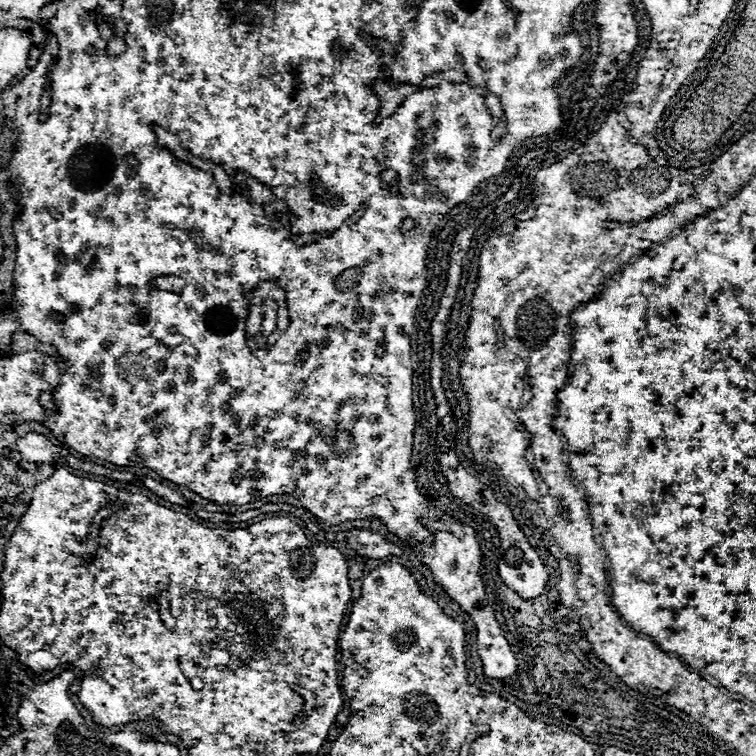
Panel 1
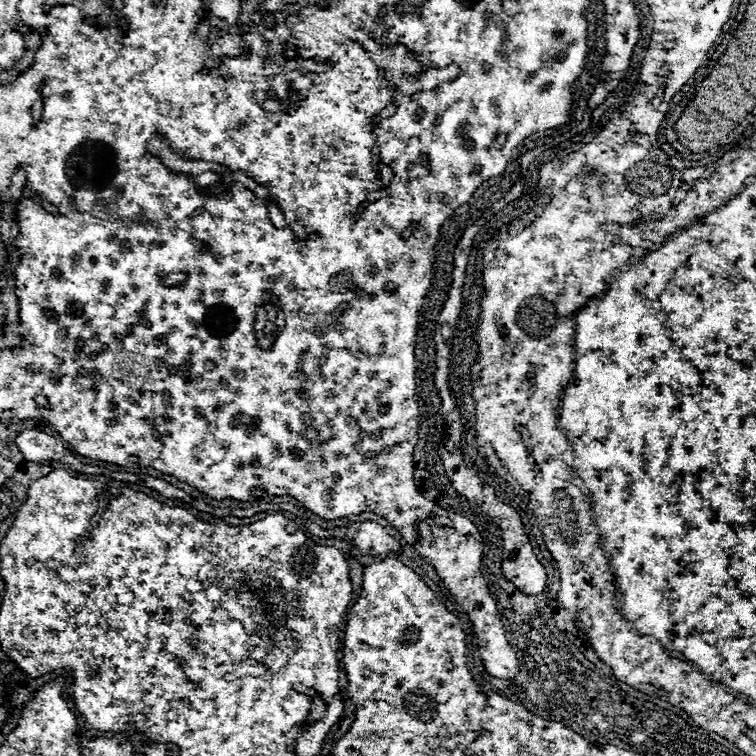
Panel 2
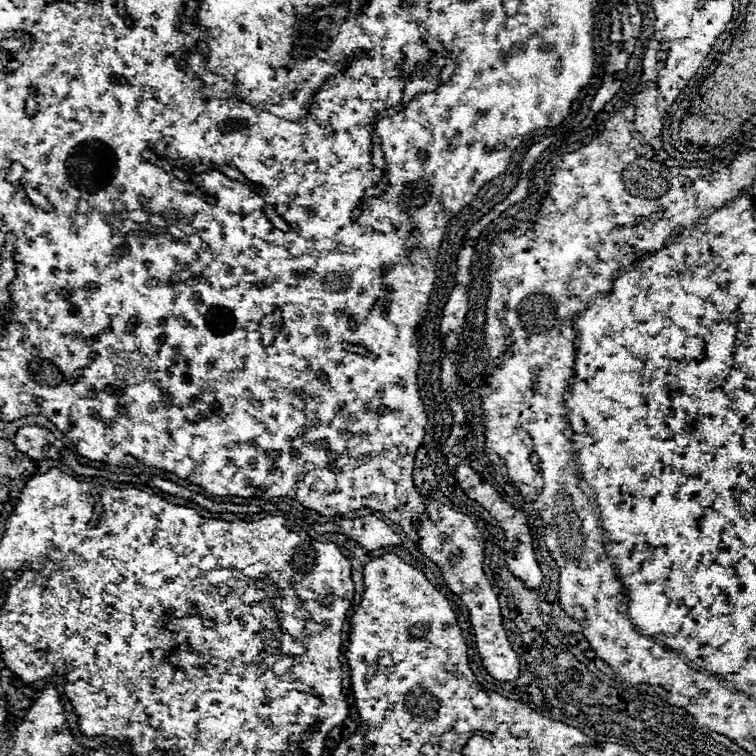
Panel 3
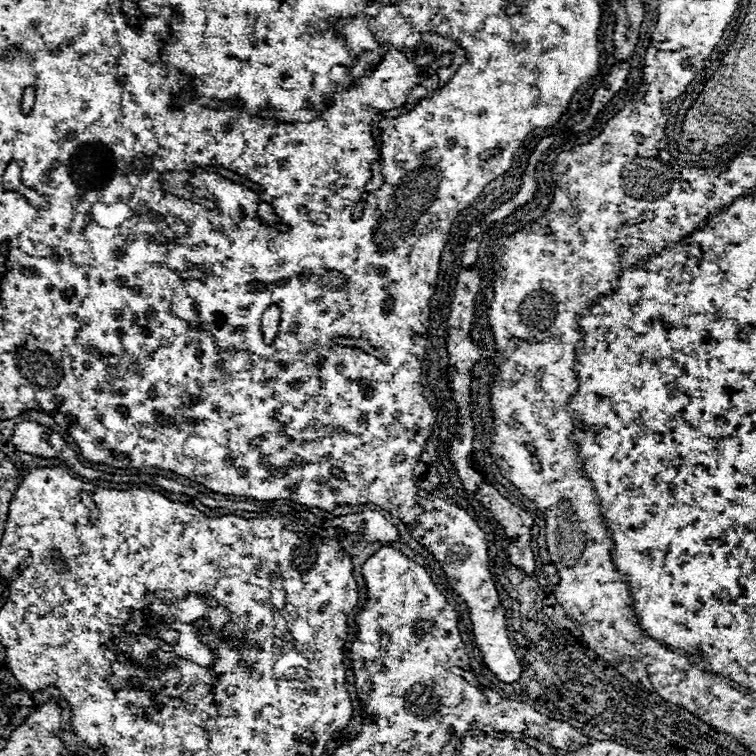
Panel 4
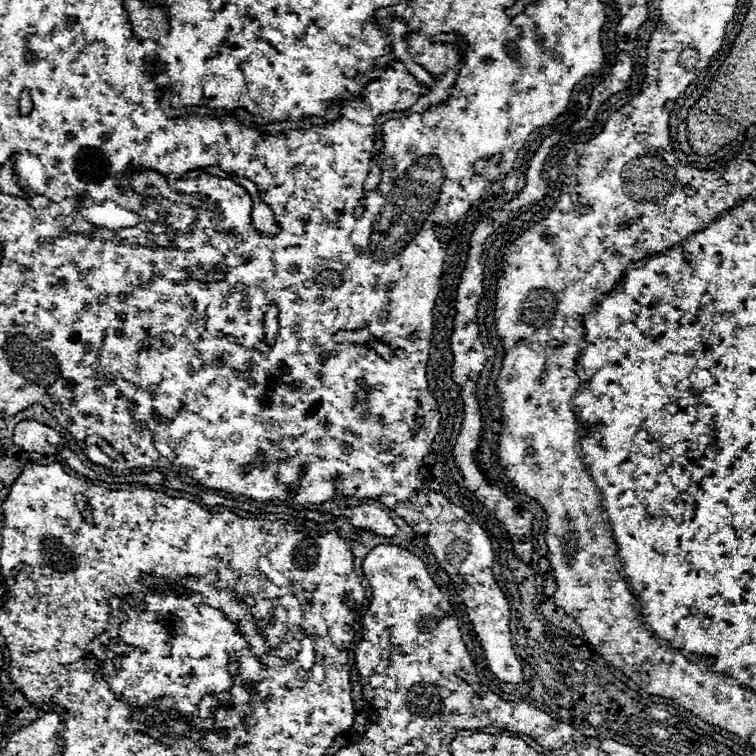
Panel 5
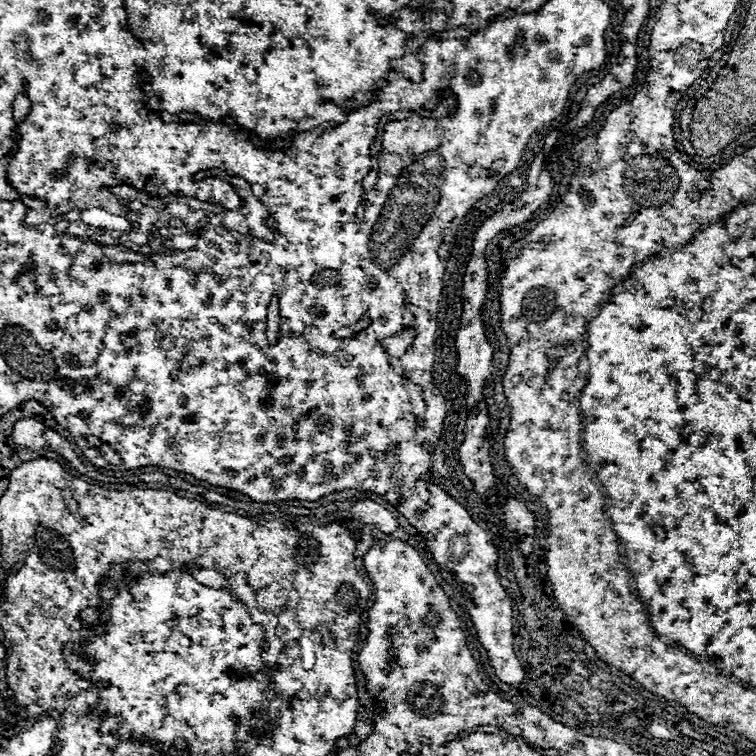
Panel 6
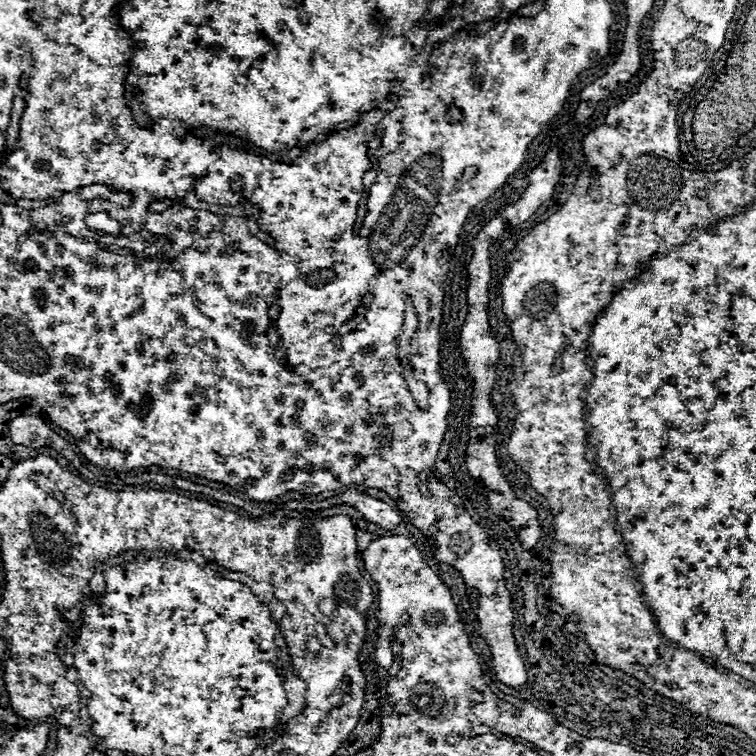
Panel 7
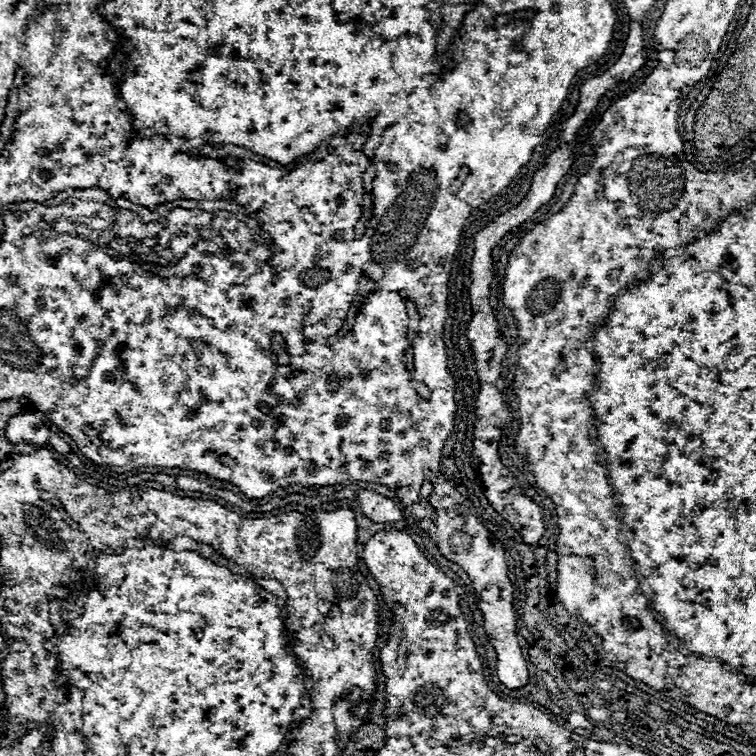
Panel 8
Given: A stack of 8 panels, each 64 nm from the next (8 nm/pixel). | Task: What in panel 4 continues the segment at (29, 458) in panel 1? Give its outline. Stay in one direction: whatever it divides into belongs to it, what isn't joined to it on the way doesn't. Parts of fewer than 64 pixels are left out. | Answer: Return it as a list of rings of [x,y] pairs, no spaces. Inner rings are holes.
[[[20,422],[14,430],[12,444],[20,452],[44,456],[44,458],[57,456],[56,458],[62,460],[62,456],[68,456],[68,454],[74,454],[75,452],[68,443],[62,444],[62,438],[60,438],[58,432],[46,428],[38,422]]]

